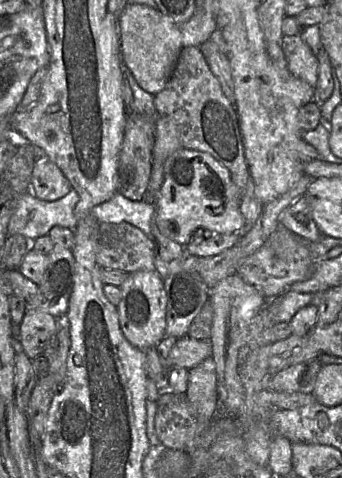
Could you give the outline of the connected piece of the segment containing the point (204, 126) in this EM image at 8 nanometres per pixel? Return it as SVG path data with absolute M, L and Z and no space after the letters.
M199 47L182 48L166 86L154 95L154 106L158 116L174 122L184 148L207 152L229 170L231 180L241 191L242 197L248 168L237 112L223 93L220 82Z

